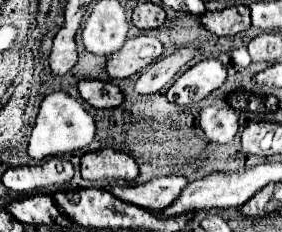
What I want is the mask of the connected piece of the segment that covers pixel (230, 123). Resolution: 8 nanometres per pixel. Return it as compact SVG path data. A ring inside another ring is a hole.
M215 105L201 109L201 127L205 137L215 143L229 143L239 129L239 113L235 109L219 109Z

